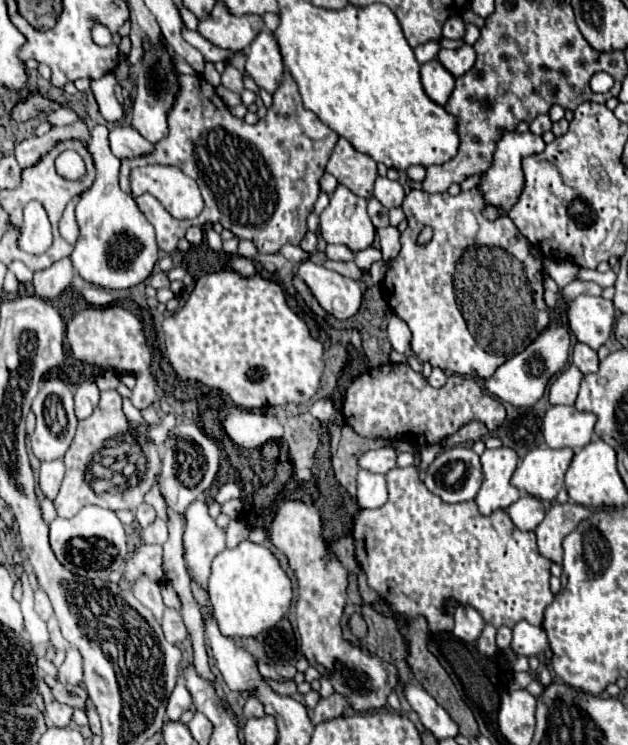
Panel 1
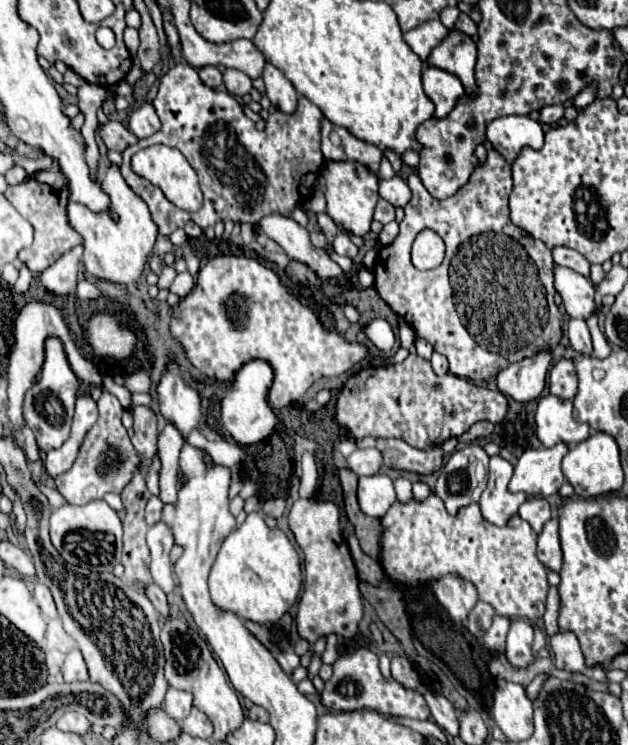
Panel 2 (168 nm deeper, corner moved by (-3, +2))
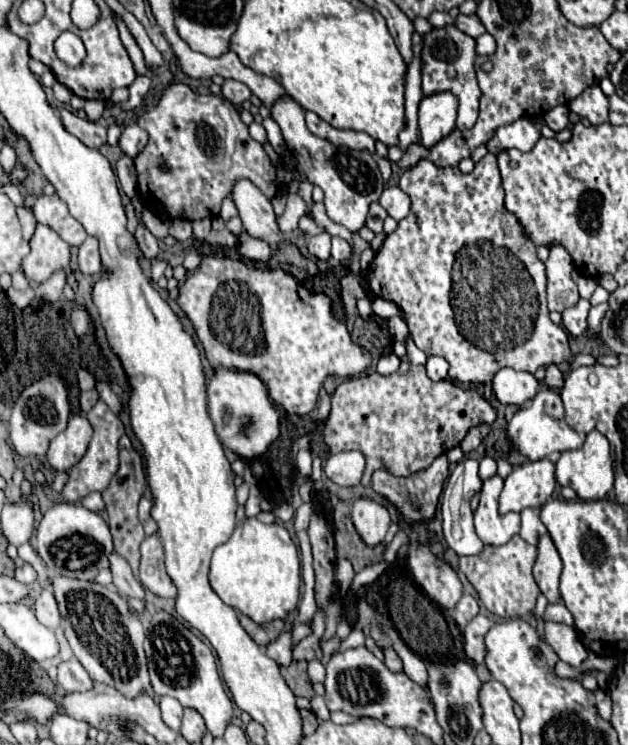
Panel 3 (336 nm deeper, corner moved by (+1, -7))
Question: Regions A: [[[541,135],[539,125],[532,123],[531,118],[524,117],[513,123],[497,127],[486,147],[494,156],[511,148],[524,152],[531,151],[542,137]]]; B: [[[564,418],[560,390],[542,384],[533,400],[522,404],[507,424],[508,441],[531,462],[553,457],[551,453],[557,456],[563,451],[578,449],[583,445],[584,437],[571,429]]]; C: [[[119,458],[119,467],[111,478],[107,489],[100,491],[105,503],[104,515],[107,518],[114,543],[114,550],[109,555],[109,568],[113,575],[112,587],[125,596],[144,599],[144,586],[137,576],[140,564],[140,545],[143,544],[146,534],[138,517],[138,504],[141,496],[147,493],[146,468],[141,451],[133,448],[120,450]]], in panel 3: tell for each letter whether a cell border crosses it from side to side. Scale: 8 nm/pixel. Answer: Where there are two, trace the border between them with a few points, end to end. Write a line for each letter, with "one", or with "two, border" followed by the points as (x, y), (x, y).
A: one
B: one
C: two, border (113, 550), (125, 560), (136, 577)

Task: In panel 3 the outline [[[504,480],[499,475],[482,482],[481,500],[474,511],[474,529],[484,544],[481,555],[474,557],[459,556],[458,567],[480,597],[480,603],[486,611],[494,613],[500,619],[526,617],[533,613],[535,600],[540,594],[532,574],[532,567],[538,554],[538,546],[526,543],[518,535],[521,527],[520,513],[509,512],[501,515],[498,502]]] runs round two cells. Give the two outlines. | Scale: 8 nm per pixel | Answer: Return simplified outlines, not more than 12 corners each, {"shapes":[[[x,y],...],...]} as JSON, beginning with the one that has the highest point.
{"shapes":[[[504,480],[482,482],[474,529],[484,545],[519,533],[520,513],[498,511]],[[520,535],[458,567],[486,611],[533,613],[538,546]]]}

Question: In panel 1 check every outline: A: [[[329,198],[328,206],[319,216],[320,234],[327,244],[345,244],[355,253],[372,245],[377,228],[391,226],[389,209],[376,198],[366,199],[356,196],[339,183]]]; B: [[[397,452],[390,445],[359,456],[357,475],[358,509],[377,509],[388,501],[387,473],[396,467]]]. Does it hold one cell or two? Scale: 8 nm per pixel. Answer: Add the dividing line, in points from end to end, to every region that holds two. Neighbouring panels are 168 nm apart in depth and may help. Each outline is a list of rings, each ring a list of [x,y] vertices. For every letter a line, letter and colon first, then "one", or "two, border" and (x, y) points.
A: two, border (368, 199), (366, 211), (375, 229)
B: two, border (359, 469), (379, 472), (385, 476)

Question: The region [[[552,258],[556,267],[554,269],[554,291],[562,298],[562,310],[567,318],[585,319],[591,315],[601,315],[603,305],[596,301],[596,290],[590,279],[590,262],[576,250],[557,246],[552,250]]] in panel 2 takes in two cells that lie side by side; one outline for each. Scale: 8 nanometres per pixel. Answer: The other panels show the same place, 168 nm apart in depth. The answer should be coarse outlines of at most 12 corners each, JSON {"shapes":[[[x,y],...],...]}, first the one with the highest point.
{"shapes":[[[557,246],[552,250],[556,265],[590,277],[590,262],[576,250]],[[556,265],[554,291],[567,318],[601,315],[590,277]]]}

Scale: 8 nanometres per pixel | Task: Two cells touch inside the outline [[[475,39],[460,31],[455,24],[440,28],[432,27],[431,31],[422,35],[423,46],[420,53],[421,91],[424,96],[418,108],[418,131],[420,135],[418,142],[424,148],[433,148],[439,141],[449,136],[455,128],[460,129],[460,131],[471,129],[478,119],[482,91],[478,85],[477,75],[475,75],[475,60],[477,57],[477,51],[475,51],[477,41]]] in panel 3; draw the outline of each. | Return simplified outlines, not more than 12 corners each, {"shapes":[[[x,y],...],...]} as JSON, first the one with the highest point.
{"shapes":[[[455,24],[422,35],[421,91],[453,93],[456,129],[478,119],[476,38]],[[453,93],[423,96],[421,145],[433,148],[456,128]]]}

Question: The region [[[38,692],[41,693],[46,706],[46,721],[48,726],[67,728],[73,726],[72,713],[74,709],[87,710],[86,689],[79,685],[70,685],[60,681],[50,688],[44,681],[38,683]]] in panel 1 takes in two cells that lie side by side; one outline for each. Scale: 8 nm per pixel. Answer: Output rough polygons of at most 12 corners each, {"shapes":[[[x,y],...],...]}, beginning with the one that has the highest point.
{"shapes":[[[38,683],[46,706],[48,726],[73,726],[74,709],[54,700],[51,688]],[[57,681],[51,694],[59,703],[87,710],[86,689]]]}

